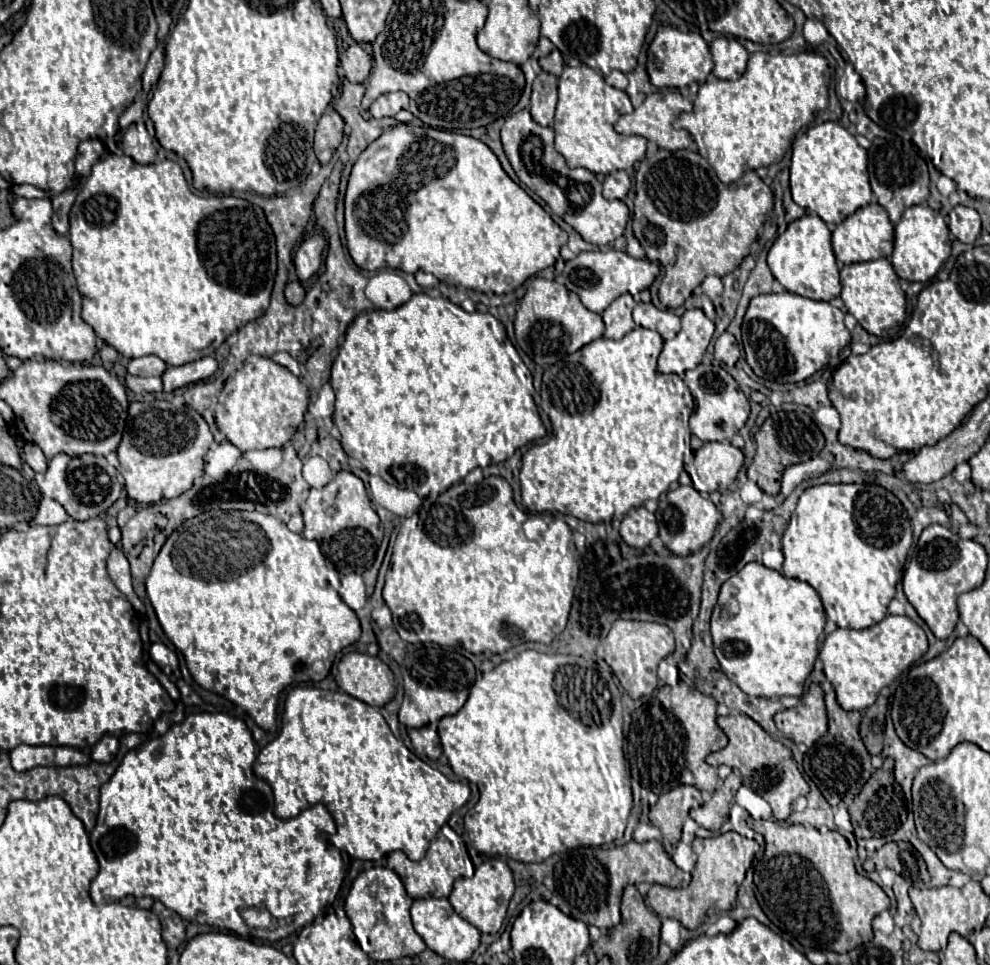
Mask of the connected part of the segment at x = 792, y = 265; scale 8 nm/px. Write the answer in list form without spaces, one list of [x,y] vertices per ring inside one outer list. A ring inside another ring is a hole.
[[[806,214],[788,224],[786,232],[782,232],[768,252],[768,266],[774,278],[792,294],[800,294],[810,300],[832,300],[840,296],[840,276],[836,258],[830,244],[830,230],[814,214]]]

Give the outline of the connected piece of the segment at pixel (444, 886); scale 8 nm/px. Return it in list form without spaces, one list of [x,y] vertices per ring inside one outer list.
[[[445,824],[438,832],[438,836],[430,842],[426,856],[418,862],[410,860],[404,852],[390,852],[386,856],[386,864],[400,876],[406,892],[412,898],[448,898],[452,892],[454,880],[460,877],[471,878],[476,867],[483,862],[478,851],[463,839],[448,825]]]

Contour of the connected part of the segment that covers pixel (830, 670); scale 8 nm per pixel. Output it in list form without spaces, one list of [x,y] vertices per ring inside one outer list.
[[[888,614],[882,622],[864,630],[836,628],[824,638],[818,658],[822,660],[824,674],[836,690],[838,704],[844,710],[866,710],[876,702],[878,692],[890,686],[906,668],[916,664],[928,648],[924,630],[908,616]]]

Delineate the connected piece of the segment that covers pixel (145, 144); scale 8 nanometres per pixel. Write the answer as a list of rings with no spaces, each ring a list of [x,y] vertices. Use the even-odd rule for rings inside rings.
[[[144,121],[128,126],[122,138],[122,152],[138,164],[152,164],[156,160],[157,150]]]

